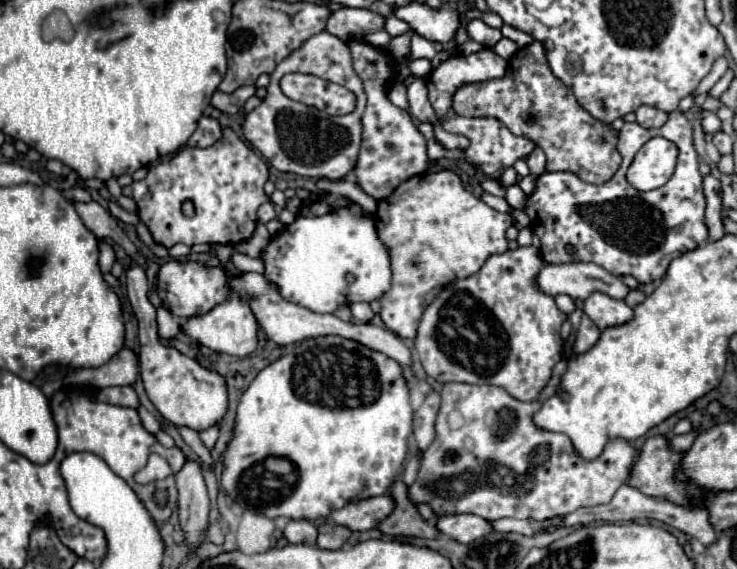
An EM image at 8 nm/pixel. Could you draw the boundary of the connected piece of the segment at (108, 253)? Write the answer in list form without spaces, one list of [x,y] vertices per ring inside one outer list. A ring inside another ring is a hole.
[[[99,243],[99,251],[101,251],[101,255],[99,255],[99,267],[101,267],[103,273],[109,273],[111,267],[113,267],[113,263],[115,263],[115,253],[113,253],[113,249],[107,243]]]

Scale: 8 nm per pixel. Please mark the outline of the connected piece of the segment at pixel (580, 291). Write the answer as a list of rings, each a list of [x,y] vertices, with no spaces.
[[[547,263],[537,273],[537,289],[555,297],[569,295],[571,299],[583,301],[593,291],[601,291],[613,299],[623,299],[629,289],[623,281],[595,263]]]

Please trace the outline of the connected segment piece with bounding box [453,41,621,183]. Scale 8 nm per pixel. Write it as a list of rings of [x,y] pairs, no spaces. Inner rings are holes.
[[[533,41],[527,47],[521,47],[509,59],[509,69],[507,69],[505,77],[461,87],[453,97],[453,109],[463,117],[495,117],[495,119],[501,119],[515,135],[531,139],[537,147],[541,147],[545,151],[545,155],[547,155],[547,171],[571,171],[579,179],[583,179],[587,183],[605,183],[615,175],[615,171],[621,165],[621,157],[619,157],[619,151],[617,151],[619,133],[611,125],[591,117],[591,113],[587,113],[575,101],[575,95],[571,93],[571,89],[565,87],[553,75],[551,67],[547,65],[545,49],[543,49],[543,45],[539,41]],[[529,115],[535,115],[533,123],[523,119],[523,117],[529,117]]]

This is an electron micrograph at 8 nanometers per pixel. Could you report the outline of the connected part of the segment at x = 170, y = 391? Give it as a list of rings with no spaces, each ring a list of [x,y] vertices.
[[[133,265],[127,269],[127,295],[139,319],[139,363],[143,387],[159,415],[175,427],[191,427],[195,431],[209,429],[211,425],[221,421],[227,411],[225,379],[219,373],[201,367],[197,361],[185,357],[177,349],[167,347],[159,341],[155,307],[147,301],[147,277],[141,267]]]

